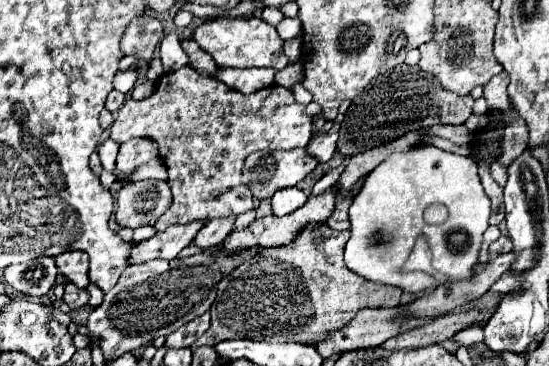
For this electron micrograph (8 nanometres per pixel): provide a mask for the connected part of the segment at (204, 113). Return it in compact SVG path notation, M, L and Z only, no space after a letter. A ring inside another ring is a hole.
M186 65L174 73L162 75L156 93L150 99L128 99L110 127L110 137L116 143L124 143L132 137L148 137L158 143L160 157L164 157L168 167L168 185L174 195L172 207L154 225L158 231L164 231L170 225L186 225L196 219L210 221L218 217L236 217L254 209L254 197L240 179L244 161L258 149L306 147L312 139L312 115L306 115L304 109L304 105L296 103L294 93L280 85L270 85L252 95L242 95L240 91L228 89L214 77L200 75L196 69Z

